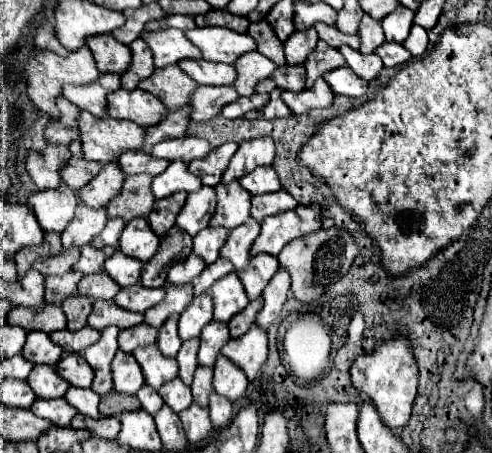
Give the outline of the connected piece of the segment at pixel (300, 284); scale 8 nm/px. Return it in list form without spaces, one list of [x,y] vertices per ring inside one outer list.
[[[331,227],[331,229],[319,229],[317,233],[309,233],[309,237],[301,237],[301,241],[289,241],[285,249],[277,255],[279,265],[289,269],[291,273],[291,291],[301,303],[309,303],[325,293],[327,285],[331,285],[337,277],[343,277],[353,259],[357,257],[359,247],[353,239],[353,235],[347,229]]]

